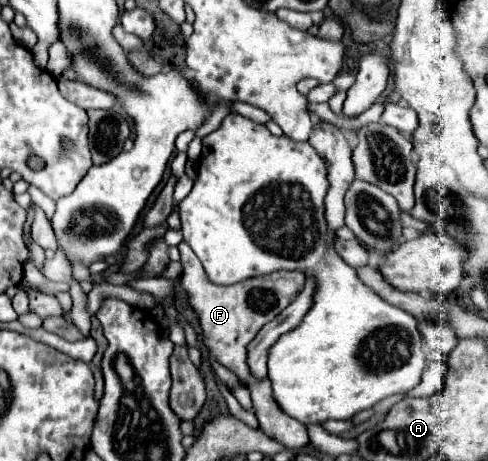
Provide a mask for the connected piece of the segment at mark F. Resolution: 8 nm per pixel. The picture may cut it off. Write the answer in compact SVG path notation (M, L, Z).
M181 242L179 252L185 272L179 278L179 286L187 292L189 306L195 310L199 318L199 328L203 330L203 342L207 346L209 356L215 358L221 366L235 372L243 380L243 384L249 384L251 376L247 374L247 344L267 322L271 322L281 310L285 310L297 298L297 294L303 290L305 276L301 272L279 270L267 276L247 278L237 284L217 286L207 280L207 274L199 264L199 258L189 248L189 244Z

